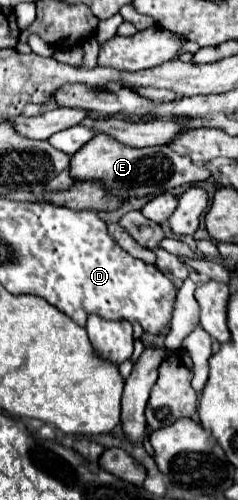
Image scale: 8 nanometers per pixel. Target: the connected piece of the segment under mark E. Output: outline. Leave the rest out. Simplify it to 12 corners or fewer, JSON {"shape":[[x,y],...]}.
{"shape":[[105,133],[73,155],[73,179],[123,199],[207,181],[169,147],[135,149]]}

